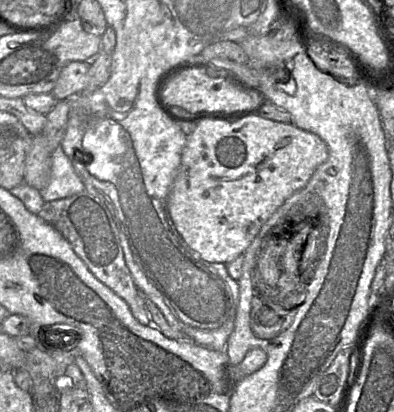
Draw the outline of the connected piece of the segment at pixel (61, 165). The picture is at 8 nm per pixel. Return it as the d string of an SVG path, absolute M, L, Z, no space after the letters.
M59 146L52 153L51 180L40 191L45 202L70 197L85 190L85 186L74 170L72 163Z

